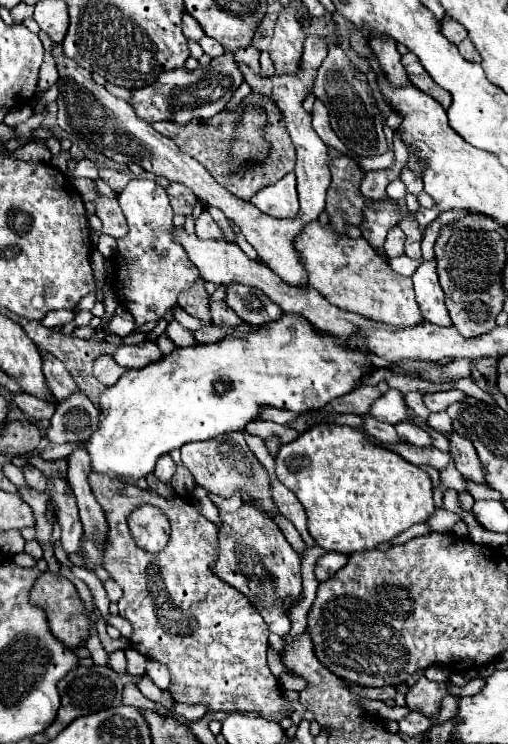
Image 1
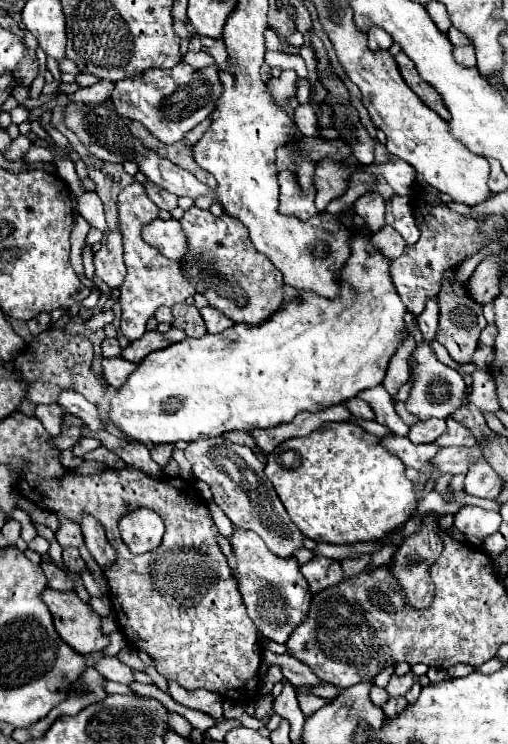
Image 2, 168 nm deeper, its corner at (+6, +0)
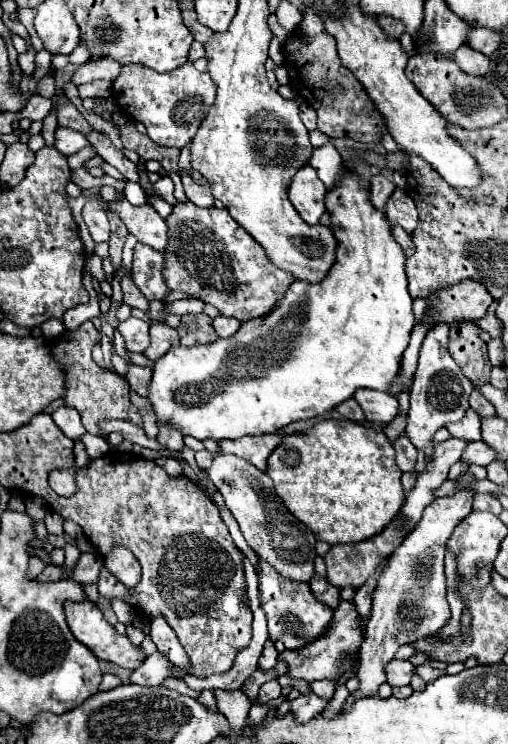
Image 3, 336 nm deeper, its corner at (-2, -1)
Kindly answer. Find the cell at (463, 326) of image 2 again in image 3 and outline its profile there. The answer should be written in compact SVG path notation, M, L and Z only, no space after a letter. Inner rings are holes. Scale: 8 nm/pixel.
M477 322L449 324L449 354L459 364L461 372L473 382L489 382L491 362L487 358L487 344L479 338L481 328Z

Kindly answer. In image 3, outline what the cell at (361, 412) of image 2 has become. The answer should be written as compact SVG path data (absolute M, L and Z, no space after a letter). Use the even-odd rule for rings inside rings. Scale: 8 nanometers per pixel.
M349 398L341 406L337 406L337 412L343 414L345 418L353 420L353 422L363 422L365 420L365 412L361 412L361 406L357 404L355 398Z

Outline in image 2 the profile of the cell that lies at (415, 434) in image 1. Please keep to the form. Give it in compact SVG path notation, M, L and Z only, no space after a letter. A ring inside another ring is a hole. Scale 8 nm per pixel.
M377 385L377 387L371 387L371 389L365 389L361 391L357 397L361 397L363 401L369 403L369 407L373 409L375 413L375 421L389 427L395 435L407 435L409 433L409 427L399 419L399 415L395 413L393 409L393 399L391 395L385 391L383 385Z

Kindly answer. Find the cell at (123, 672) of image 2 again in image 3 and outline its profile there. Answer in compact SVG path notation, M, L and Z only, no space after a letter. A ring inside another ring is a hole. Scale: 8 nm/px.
M155 652L137 670L131 672L129 682L143 686L159 686L159 682L167 676L171 676L171 662L161 652Z

